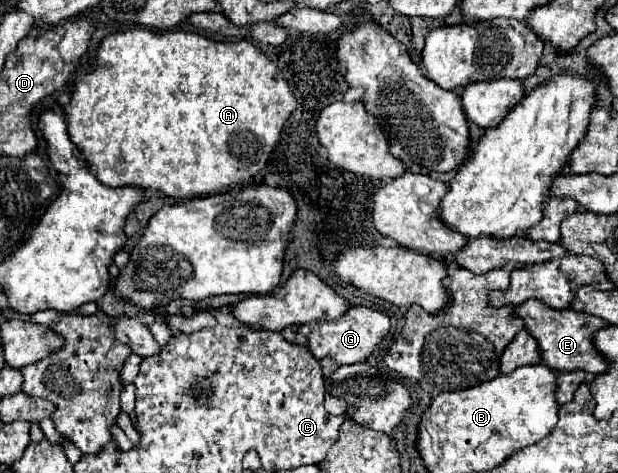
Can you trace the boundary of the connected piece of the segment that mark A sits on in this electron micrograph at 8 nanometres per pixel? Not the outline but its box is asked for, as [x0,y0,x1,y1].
[64,27,296,197]

